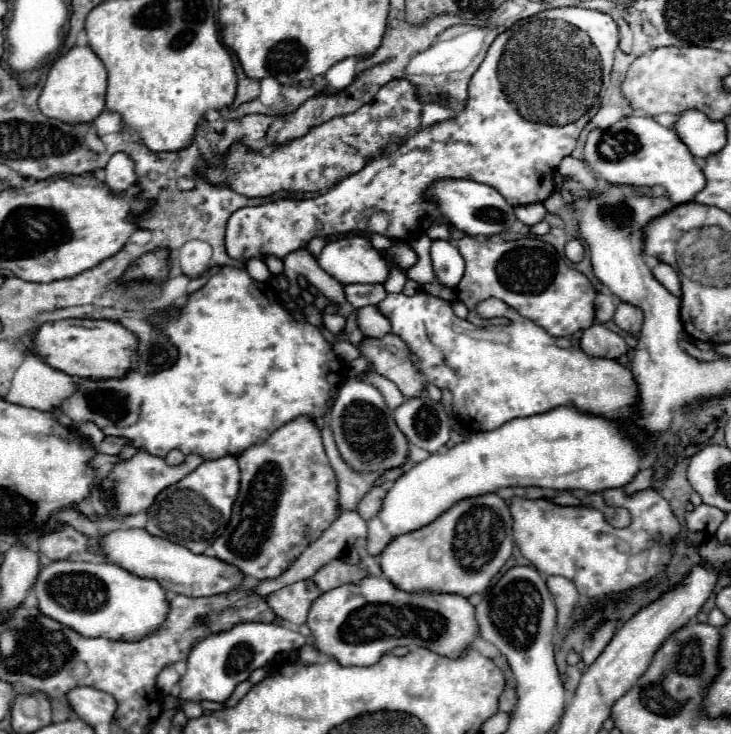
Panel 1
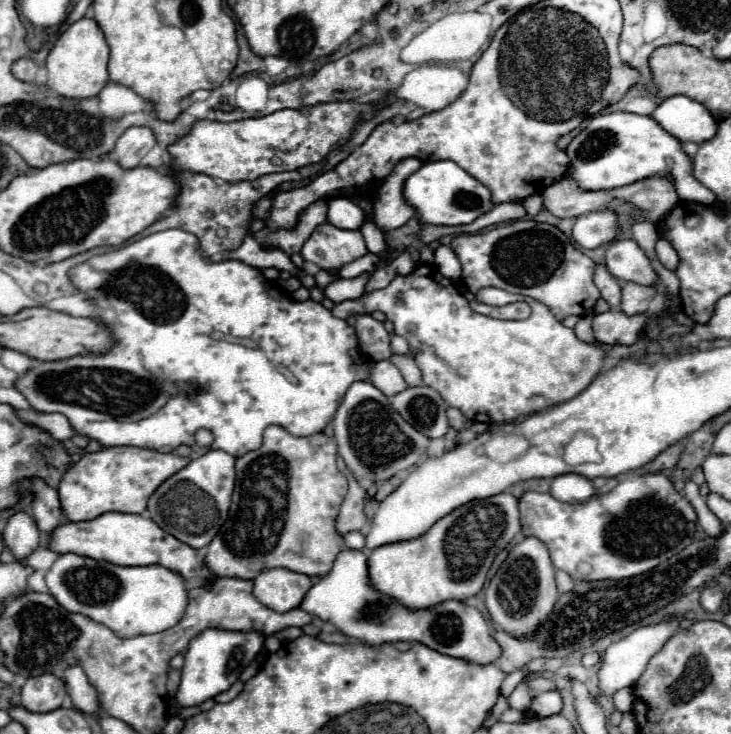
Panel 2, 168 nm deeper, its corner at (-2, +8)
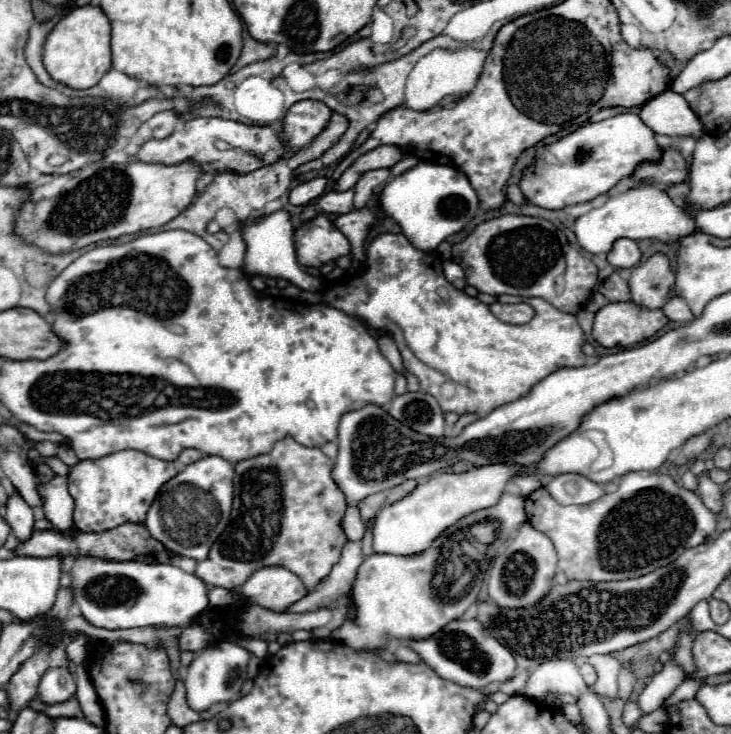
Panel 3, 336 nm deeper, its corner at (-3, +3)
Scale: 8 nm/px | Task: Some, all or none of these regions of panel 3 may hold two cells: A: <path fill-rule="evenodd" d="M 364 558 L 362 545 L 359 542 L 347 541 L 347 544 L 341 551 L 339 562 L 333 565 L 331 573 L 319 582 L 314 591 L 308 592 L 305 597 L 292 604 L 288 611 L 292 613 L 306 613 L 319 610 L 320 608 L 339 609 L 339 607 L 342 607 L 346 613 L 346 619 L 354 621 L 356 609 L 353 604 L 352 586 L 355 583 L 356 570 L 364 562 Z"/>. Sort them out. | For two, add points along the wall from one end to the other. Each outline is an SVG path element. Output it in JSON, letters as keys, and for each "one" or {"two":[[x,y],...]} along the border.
{"A":"one"}

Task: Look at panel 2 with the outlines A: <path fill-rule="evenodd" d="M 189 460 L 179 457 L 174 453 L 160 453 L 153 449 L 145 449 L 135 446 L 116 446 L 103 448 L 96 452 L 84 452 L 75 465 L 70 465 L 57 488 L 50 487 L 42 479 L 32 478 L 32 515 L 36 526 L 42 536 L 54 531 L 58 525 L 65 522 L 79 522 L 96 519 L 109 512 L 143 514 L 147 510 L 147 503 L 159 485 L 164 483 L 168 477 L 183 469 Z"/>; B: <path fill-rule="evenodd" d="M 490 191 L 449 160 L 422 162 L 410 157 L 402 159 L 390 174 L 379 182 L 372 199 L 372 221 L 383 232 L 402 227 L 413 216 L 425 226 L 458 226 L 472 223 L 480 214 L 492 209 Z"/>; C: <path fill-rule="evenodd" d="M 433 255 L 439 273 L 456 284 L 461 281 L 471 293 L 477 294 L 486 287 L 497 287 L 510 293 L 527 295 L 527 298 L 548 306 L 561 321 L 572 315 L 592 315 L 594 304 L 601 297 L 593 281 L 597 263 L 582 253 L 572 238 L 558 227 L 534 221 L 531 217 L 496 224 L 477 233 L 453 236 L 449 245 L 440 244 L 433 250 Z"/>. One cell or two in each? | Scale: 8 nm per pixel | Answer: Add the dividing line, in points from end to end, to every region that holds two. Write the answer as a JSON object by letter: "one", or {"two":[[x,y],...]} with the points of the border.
{"A":{"two":[[57,488],[62,516],[67,521]]},"B":{"two":[[423,162],[403,181],[401,191],[405,202],[413,209],[415,215]]},"C":{"two":[[448,246],[453,250],[454,255],[459,261],[461,280]]}}

